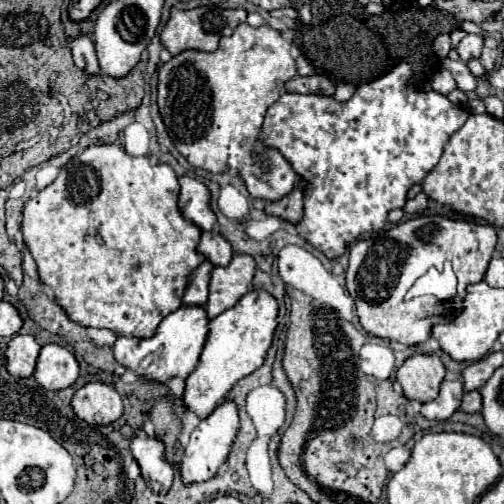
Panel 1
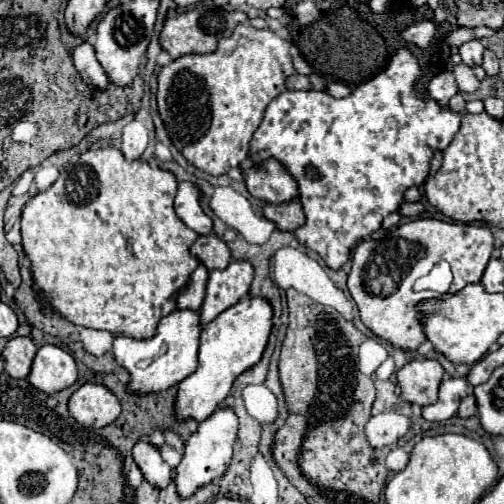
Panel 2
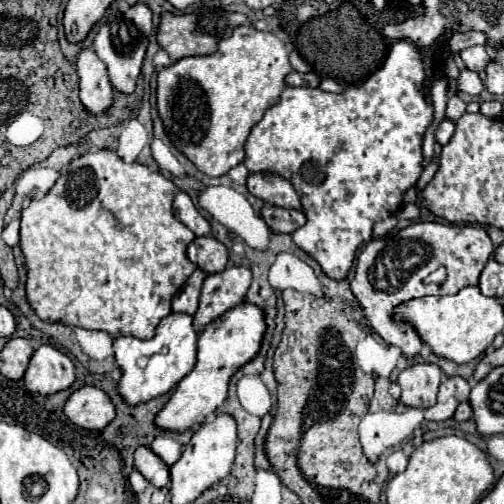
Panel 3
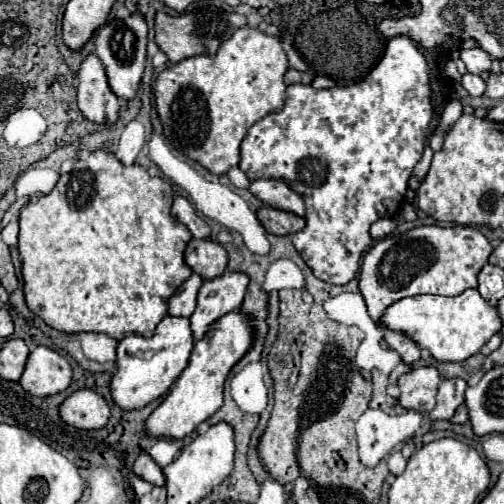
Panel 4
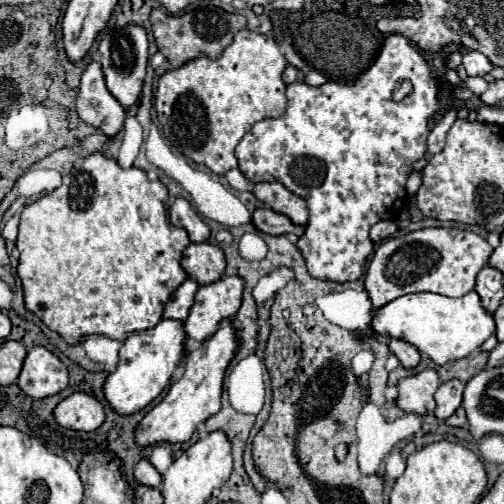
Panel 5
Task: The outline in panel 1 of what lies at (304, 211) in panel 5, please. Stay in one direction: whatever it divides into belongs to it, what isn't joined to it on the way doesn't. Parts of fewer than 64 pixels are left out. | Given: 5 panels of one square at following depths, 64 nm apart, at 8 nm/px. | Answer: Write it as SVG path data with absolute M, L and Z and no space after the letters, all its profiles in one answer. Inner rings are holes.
M238 24L232 36L220 40L216 52L198 52L198 50L180 52L170 62L162 64L158 72L160 72L158 108L162 120L176 150L192 166L204 168L212 174L226 172L228 166L236 168L244 178L244 184L252 198L274 202L294 190L294 186L298 184L298 176L296 172L292 172L292 166L284 160L284 156L280 156L280 152L260 152L258 156L252 154L264 122L266 108L280 98L280 94L284 92L284 84L296 76L296 64L294 58L290 56L290 44L280 36L280 32L276 32L270 26L252 28L250 24Z

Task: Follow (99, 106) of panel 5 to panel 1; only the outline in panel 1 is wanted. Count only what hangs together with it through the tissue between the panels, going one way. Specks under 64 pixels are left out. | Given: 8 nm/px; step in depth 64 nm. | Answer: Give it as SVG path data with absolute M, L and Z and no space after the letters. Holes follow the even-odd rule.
M78 36L72 44L72 56L74 56L74 64L88 72L88 74L94 74L94 76L100 76L100 66L98 66L98 58L96 58L96 50L94 50L94 44L88 36Z

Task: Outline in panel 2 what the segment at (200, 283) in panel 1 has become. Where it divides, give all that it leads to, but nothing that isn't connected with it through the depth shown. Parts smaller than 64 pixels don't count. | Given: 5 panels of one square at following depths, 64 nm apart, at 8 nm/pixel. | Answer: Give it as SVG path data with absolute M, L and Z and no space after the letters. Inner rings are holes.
M200 264L192 276L188 286L182 290L182 294L178 294L176 298L176 308L188 308L188 310L198 310L202 306L204 300L204 292L206 292L206 280L208 280L208 270Z

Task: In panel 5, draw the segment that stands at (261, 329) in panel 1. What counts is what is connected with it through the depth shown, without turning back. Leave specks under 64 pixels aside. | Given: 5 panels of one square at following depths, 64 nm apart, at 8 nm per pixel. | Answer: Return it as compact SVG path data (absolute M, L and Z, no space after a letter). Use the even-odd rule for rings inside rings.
M222 320L216 334L208 340L204 340L196 350L192 350L186 356L186 370L184 376L176 382L172 382L168 394L162 398L158 406L154 406L138 424L134 440L140 448L170 442L170 444L182 444L192 438L196 426L200 422L206 422L210 416L214 416L220 410L220 396L222 396L222 378L226 372L226 366L230 364L232 356L236 352L236 332L232 332L232 322Z

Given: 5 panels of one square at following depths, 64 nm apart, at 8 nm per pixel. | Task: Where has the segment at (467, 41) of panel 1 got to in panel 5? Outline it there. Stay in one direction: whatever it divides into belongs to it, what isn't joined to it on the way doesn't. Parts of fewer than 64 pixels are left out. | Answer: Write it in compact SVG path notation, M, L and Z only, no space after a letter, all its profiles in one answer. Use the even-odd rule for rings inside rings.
M476 50L466 52L462 64L464 64L468 76L486 76L486 74L490 74L492 68L494 68L494 66L490 64L490 60L488 60L484 54L476 52Z

